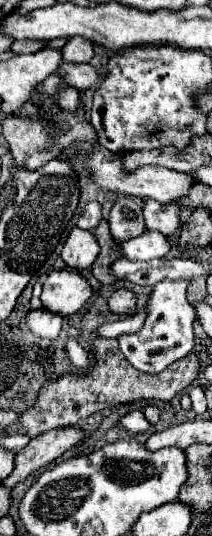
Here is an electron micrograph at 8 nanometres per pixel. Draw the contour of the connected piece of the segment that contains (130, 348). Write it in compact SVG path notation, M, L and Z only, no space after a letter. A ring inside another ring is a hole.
M188 280L158 282L146 302L148 316L144 320L144 326L134 334L118 336L120 352L136 370L148 372L148 374L158 374L194 350L192 324L194 324L196 316L194 316L194 308L186 300L186 288L188 288Z

